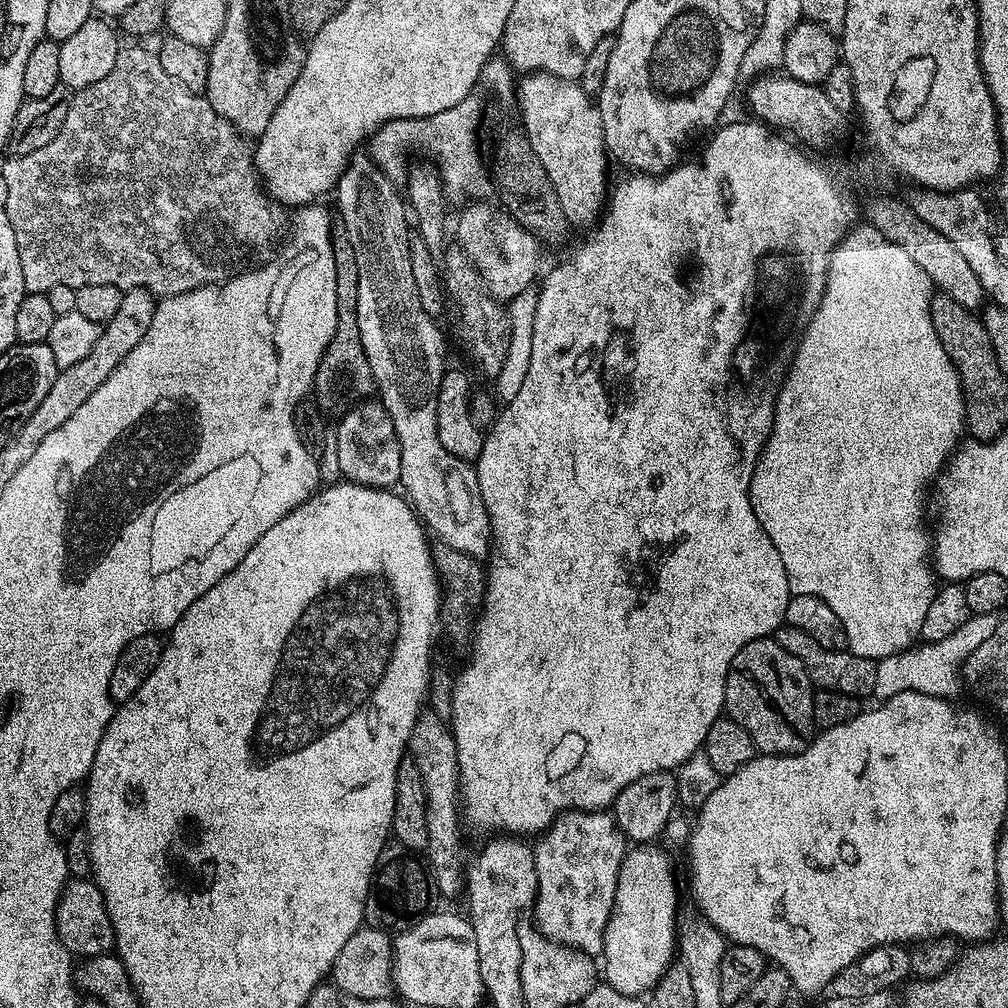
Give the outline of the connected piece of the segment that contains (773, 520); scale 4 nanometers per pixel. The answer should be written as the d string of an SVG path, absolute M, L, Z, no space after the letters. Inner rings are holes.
M856 226L848 231L848 233L840 239L840 245L832 252L822 300L808 324L803 325L802 332L804 332L804 337L802 337L801 340L799 337L798 343L795 345L790 367L787 369L784 383L780 385L780 395L776 397L772 432L768 435L764 449L760 451L760 460L754 466L754 474L750 478L748 497L750 498L750 506L754 510L754 518L758 518L758 522L762 522L762 530L766 530L770 542L774 542L774 550L778 550L778 554L782 554L782 566L786 566L788 585L790 586L792 595L801 596L802 594L810 594L814 598L822 598L822 602L826 602L826 606L830 606L830 610L834 610L834 614L838 614L838 618L842 622L842 630L846 630L846 638L848 639L847 651L858 654L867 660L877 661L886 658L890 654L905 652L907 648L913 647L913 645L920 640L920 631L922 630L922 622L926 618L926 609L930 607L930 602L934 602L934 598L936 597L938 577L933 565L930 563L930 532L929 529L928 532L924 529L924 491L927 490L928 483L930 483L932 479L933 483L933 481L943 473L952 453L956 451L958 445L961 443L962 433L965 431L964 395L960 389L960 376L956 372L956 367L950 362L950 358L946 354L942 342L938 342L938 334L934 334L934 322L930 318L930 302L934 295L934 285L932 281L928 279L928 275L922 270L922 266L918 266L918 262L914 262L914 258L910 258L910 254L906 254L906 250L902 250L902 246L894 246L894 242L887 240L877 228L871 226L860 227L861 226Z

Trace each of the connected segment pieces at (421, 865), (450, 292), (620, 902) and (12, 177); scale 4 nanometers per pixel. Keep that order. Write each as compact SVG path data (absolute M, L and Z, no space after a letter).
M395 842L389 843L376 863L376 873L372 876L372 888L368 891L368 897L364 903L364 924L371 928L385 930L393 930L392 928L407 930L433 911L432 899L437 899L437 896L436 884L421 853L411 852L406 846Z
M456 246L450 248L443 253L445 256L444 264L442 260L442 285L451 303L452 300L456 303L456 320L460 323L460 344L478 367L485 368L489 374L495 374L504 365L504 359L510 350L512 323L508 321L505 305L499 300L492 299L484 289L482 278L476 272L475 266L469 262L466 253L461 252Z
M656 846L633 847L633 852L631 849L624 857L602 953L602 976L606 983L622 994L639 997L651 993L664 977L678 948L676 884L672 881L672 864L662 849L652 847Z
M121 47L114 70L110 70L106 78L94 82L94 86L79 89L71 97L66 122L62 122L58 134L54 134L46 146L30 150L30 154L8 158L2 175L6 178L6 202L2 210L14 226L24 287L29 293L47 294L50 286L70 286L74 289L82 286L114 286L121 290L144 288L156 298L177 296L207 284L221 283L267 261L277 247L276 236L285 235L284 220L276 216L277 209L262 187L256 171L253 145L232 125L227 124L201 93L186 90L186 86L174 82L174 78L162 70L159 55L155 51L147 52L144 48Z

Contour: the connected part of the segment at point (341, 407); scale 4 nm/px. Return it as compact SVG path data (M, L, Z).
M333 235L331 242L332 257L336 267L334 290L338 294L336 329L332 333L316 371L314 396L316 392L316 400L322 407L340 414L349 406L369 399L376 392L376 379L370 370L370 358L366 358L366 350L362 346L362 338L358 332L358 314L356 313L358 262L354 262L354 250L347 236Z

